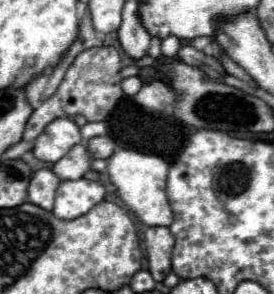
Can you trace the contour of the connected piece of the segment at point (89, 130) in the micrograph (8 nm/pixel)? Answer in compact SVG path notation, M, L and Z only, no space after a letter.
M87 122L81 128L81 136L85 142L95 138L95 136L103 136L103 134L107 134L107 122Z

